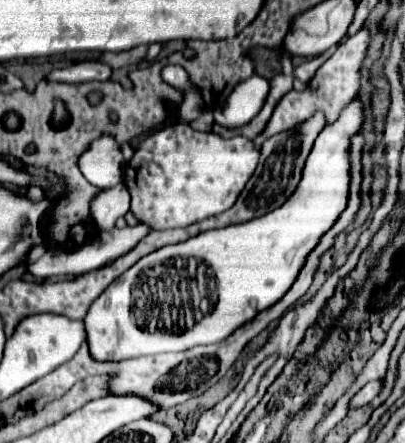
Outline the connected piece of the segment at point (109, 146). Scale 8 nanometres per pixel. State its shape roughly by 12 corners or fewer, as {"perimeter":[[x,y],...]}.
{"perimeter":[[113,135],[79,157],[83,177],[102,190],[123,181],[125,159]]}

